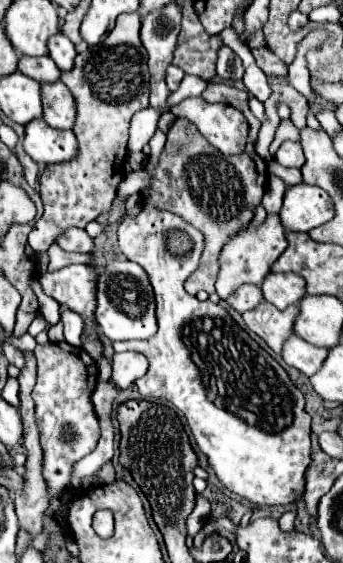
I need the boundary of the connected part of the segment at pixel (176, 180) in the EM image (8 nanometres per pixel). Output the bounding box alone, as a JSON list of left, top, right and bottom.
[144,84,268,294]

